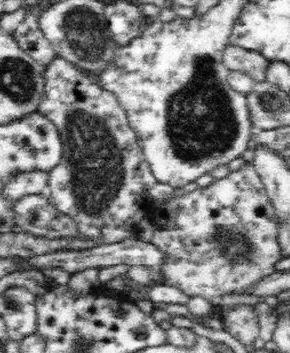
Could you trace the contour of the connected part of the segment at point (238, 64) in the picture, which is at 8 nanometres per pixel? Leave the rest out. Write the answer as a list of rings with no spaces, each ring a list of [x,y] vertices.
[[[230,45],[223,52],[223,63],[229,70],[246,73],[256,83],[267,80],[267,70],[271,67],[271,61],[260,53]]]

